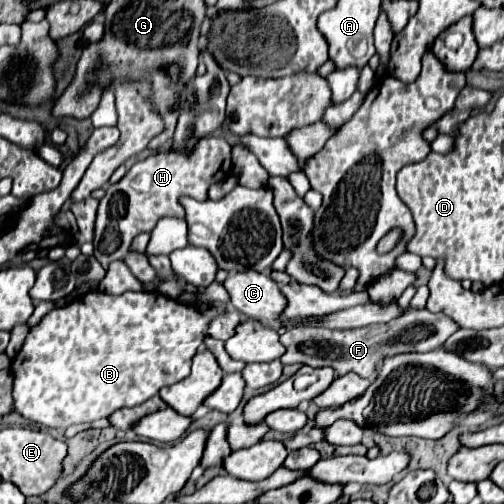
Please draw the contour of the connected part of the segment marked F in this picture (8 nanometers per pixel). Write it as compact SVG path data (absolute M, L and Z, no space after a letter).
M412 310L402 312L402 318L394 318L394 322L362 326L352 330L330 330L330 328L292 328L280 336L286 352L280 358L282 364L308 364L312 368L332 368L336 374L356 372L362 378L368 378L386 354L406 354L406 352L430 352L444 344L458 330L456 322L446 318L444 314L432 314L430 310Z

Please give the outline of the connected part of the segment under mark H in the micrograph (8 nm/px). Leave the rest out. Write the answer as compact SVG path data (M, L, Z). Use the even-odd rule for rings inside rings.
M202 138L190 154L174 154L174 150L160 150L136 162L120 182L112 184L98 206L94 230L94 256L106 268L112 260L122 260L130 250L134 236L152 232L156 222L164 216L184 218L180 204L182 196L206 200L208 188L232 172L232 146L224 138Z

